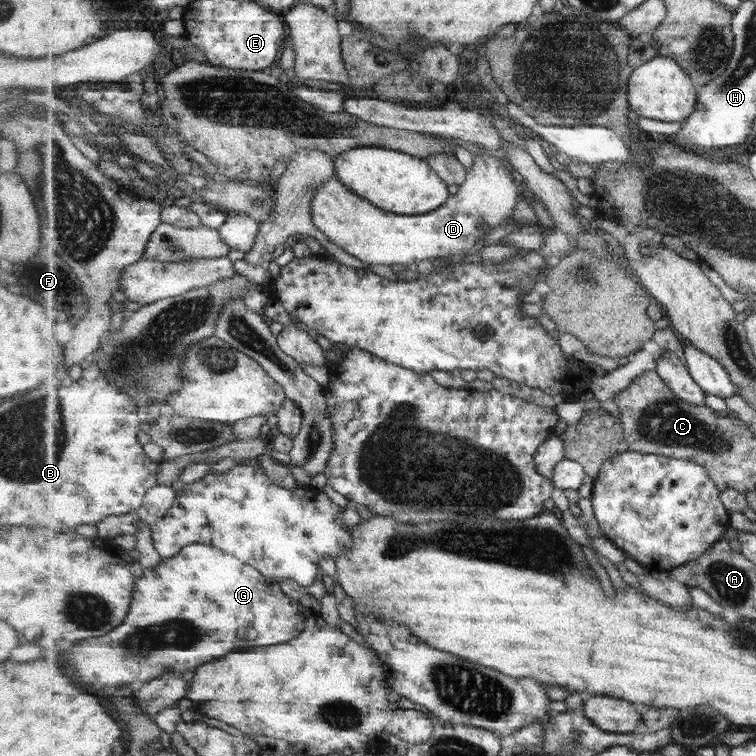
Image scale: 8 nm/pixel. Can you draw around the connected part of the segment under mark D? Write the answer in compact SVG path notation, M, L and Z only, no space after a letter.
M473 154L473 166L469 169L465 182L459 187L455 195L452 195L439 210L429 214L419 215L397 215L387 213L371 204L367 199L355 195L353 191L341 183L338 176L323 183L323 187L317 189L313 203L311 203L311 214L317 228L324 232L330 242L337 245L367 264L373 266L393 266L393 264L403 264L406 267L413 266L415 262L421 260L431 260L431 258L444 258L449 261L461 261L467 255L473 255L481 251L485 244L483 239L493 228L502 226L505 222L512 220L515 206L521 196L521 189L518 183L519 177L506 162L506 159L492 156L491 154Z

